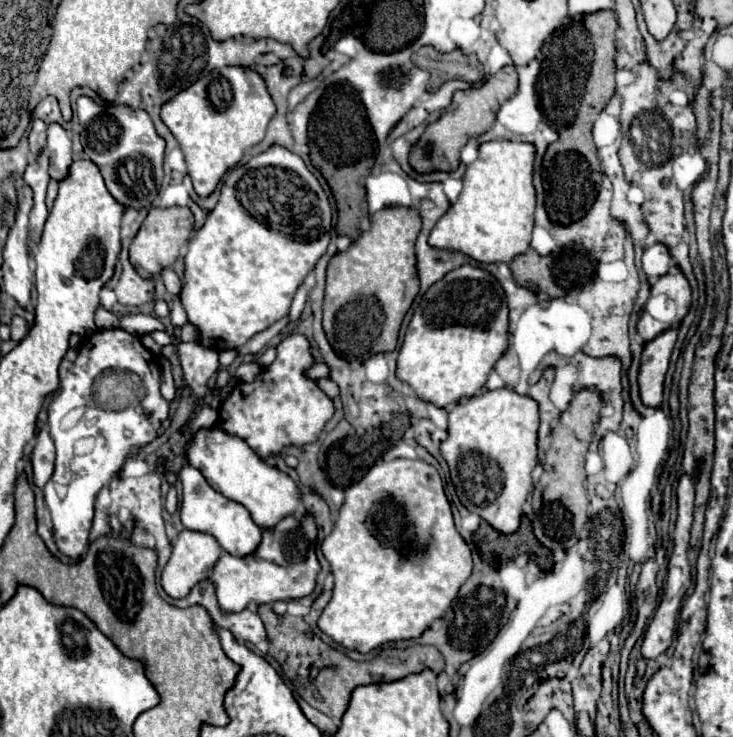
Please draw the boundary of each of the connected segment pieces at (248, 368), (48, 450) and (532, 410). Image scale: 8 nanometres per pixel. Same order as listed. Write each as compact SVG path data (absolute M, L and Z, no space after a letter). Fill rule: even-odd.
M242 363L235 373L235 378L241 382L253 382L253 378L259 374L260 370L261 367L256 363Z
M45 428L39 430L33 452L31 452L31 466L33 466L33 482L35 486L43 488L47 480L51 479L55 463L55 445Z
M507 388L485 390L483 394L473 396L467 402L459 402L453 410L449 410L449 436L441 444L441 456L449 466L455 492L469 512L479 514L481 520L501 534L513 534L519 528L519 508L533 488L531 470L537 466L537 426L539 412L535 402L529 396L519 396Z

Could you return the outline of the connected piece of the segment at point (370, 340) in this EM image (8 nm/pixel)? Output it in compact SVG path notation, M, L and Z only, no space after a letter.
M385 208L371 216L369 232L351 244L343 254L335 254L327 266L325 302L323 302L323 330L335 354L347 362L365 362L379 352L391 352L397 346L401 322L411 308L417 292L419 278L415 272L415 240L421 230L421 216L411 208Z

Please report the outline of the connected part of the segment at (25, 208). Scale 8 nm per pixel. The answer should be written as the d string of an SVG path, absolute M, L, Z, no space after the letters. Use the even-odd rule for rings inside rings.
M29 188L23 192L23 200L19 204L15 226L9 230L9 238L3 250L3 290L17 300L21 308L29 308L31 304L31 264L27 252L27 236L29 236L29 212L33 208L33 194Z

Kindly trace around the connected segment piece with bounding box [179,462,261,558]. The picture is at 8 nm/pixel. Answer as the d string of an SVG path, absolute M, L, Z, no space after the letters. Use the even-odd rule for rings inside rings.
M186 464L179 470L179 480L183 484L183 504L181 504L181 522L187 530L193 532L205 532L215 536L219 546L229 552L231 556L245 558L257 552L261 544L261 528L255 528L255 522L251 520L251 514L241 504L235 504L233 500L227 500L225 496L219 496L205 480L203 474Z

